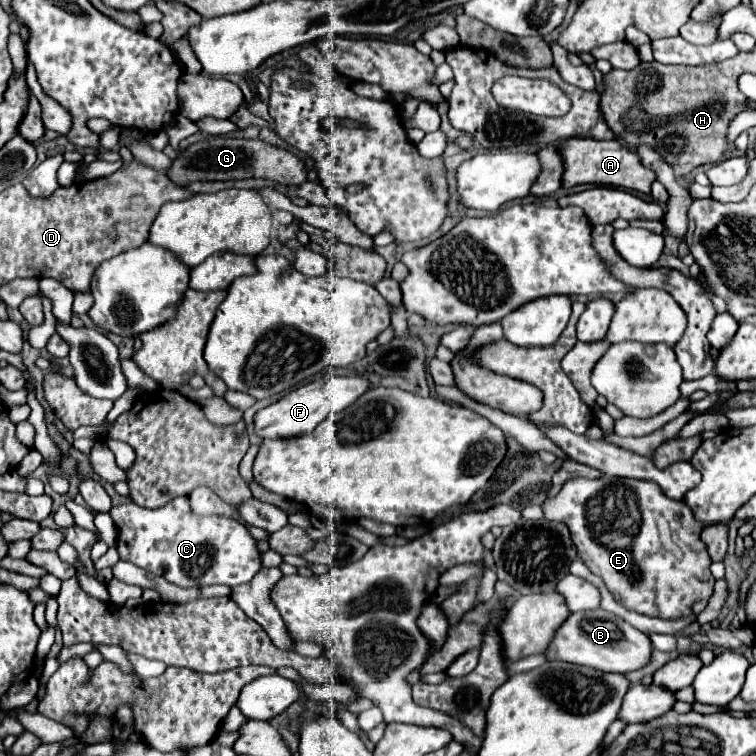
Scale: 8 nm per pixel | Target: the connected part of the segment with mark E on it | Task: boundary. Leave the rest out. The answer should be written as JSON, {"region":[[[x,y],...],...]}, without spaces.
{"region":[[[600,476],[594,480],[574,478],[564,484],[556,498],[542,504],[542,508],[546,520],[568,524],[578,556],[592,574],[604,578],[606,588],[628,610],[662,620],[678,620],[678,616],[700,614],[704,610],[714,590],[714,578],[710,574],[710,556],[700,540],[702,524],[694,520],[686,504],[662,496],[662,490],[650,484],[650,480],[618,480],[614,476]]]}

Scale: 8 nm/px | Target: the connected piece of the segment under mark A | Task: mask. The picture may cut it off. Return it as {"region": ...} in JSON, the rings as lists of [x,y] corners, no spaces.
{"region":[[[568,138],[566,142],[558,144],[558,152],[564,162],[562,186],[572,188],[576,184],[598,184],[598,186],[614,186],[626,190],[638,190],[650,194],[650,186],[656,180],[650,168],[644,168],[640,156],[622,140],[594,140],[594,138]]]}

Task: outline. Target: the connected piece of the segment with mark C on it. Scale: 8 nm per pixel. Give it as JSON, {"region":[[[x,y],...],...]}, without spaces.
{"region":[[[178,496],[154,510],[128,502],[112,506],[110,514],[118,530],[116,550],[120,560],[164,576],[180,588],[200,588],[200,584],[238,586],[250,582],[262,568],[258,544],[244,524],[226,516],[198,516],[192,512],[188,496]]]}

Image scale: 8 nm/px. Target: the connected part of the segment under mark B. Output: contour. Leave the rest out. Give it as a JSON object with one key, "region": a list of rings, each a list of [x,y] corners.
{"region":[[[596,608],[588,612],[570,614],[568,620],[558,628],[554,640],[550,642],[546,650],[546,656],[548,660],[564,660],[564,662],[580,664],[580,666],[590,666],[602,672],[628,674],[632,670],[646,666],[652,658],[652,650],[654,648],[648,634],[630,626],[620,616],[614,616],[612,612],[606,612],[602,608]]]}

